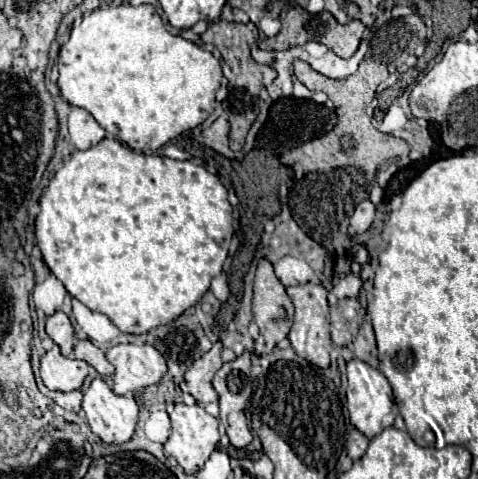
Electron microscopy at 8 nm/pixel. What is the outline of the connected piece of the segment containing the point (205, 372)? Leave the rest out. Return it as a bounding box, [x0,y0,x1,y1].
[179,342,222,404]

